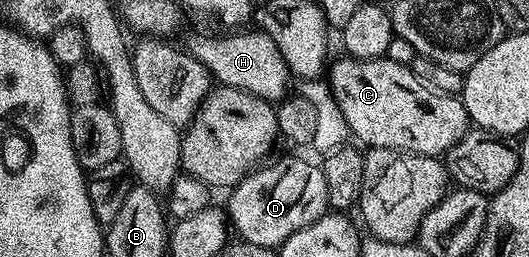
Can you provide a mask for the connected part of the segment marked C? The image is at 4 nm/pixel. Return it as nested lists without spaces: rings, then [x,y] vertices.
[[[386,56],[343,57],[331,63],[326,81],[357,143],[365,142],[365,147],[377,150],[444,156],[468,133],[470,119],[463,101],[455,94],[441,94],[427,86],[411,66],[403,66]]]

